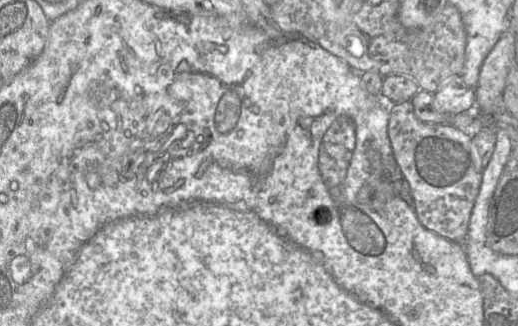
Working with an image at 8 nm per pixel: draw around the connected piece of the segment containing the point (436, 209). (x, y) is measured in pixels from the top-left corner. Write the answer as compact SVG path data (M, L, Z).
M411 100L397 103L390 109L388 137L395 160L410 187L421 224L446 239L463 242L482 182L473 137L448 123L420 121Z

